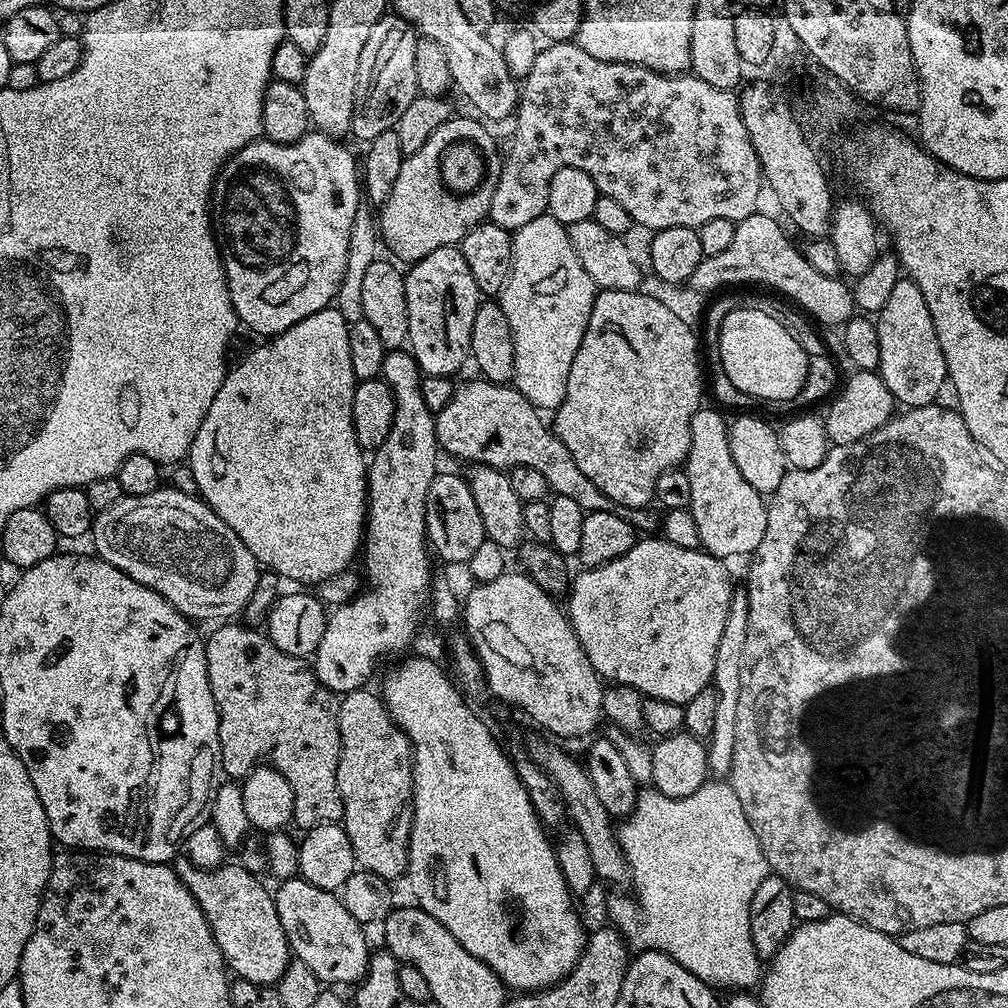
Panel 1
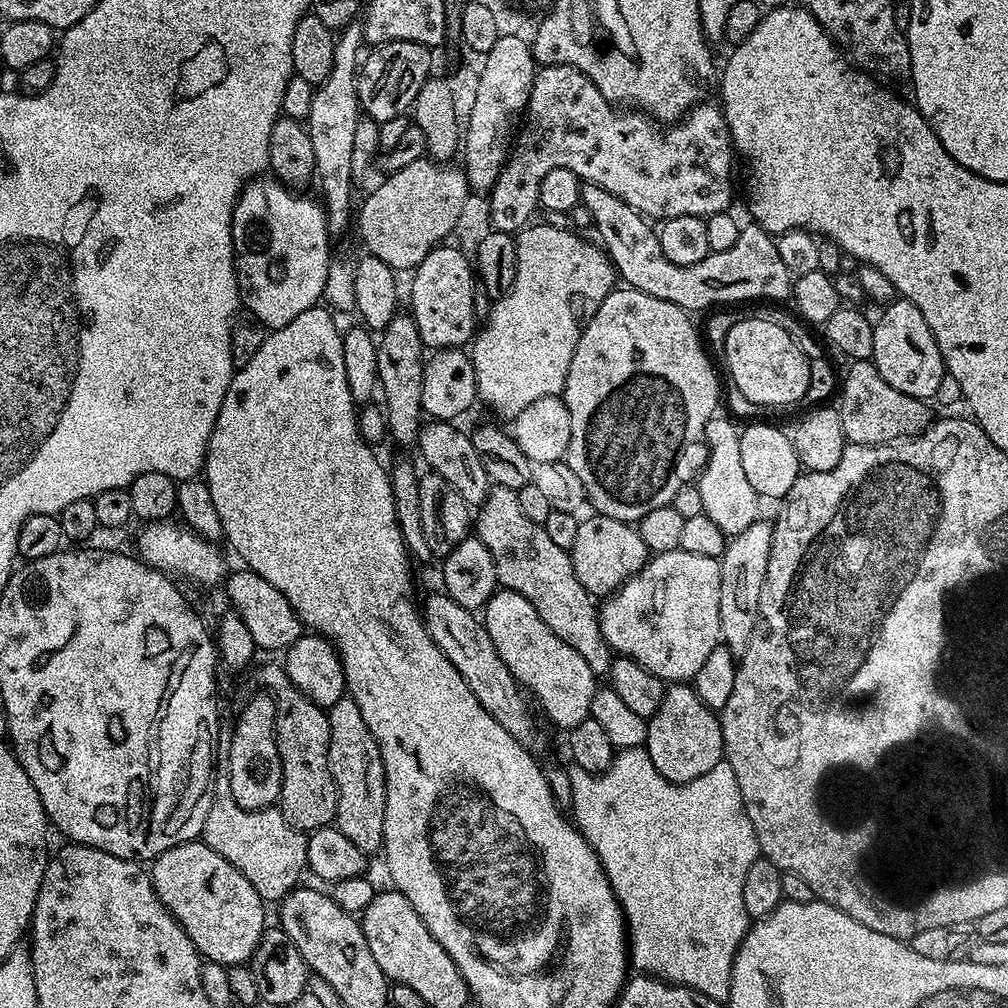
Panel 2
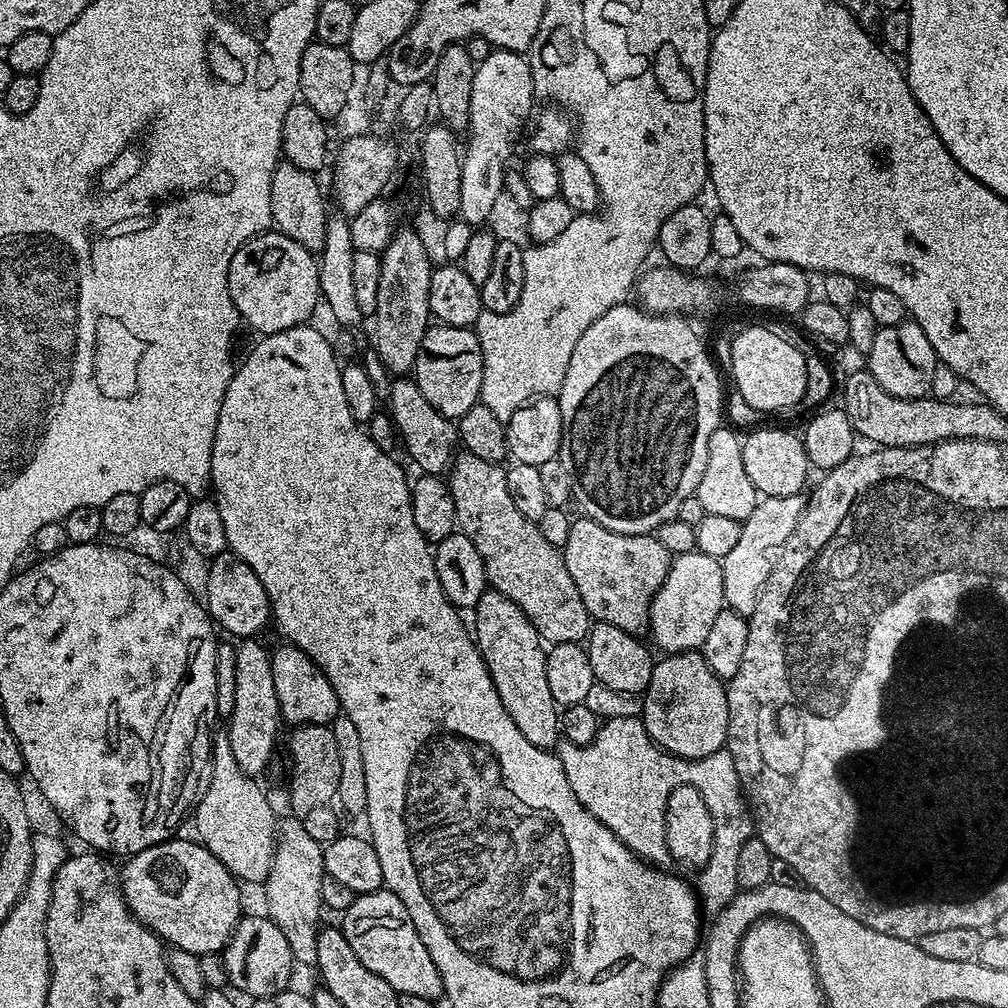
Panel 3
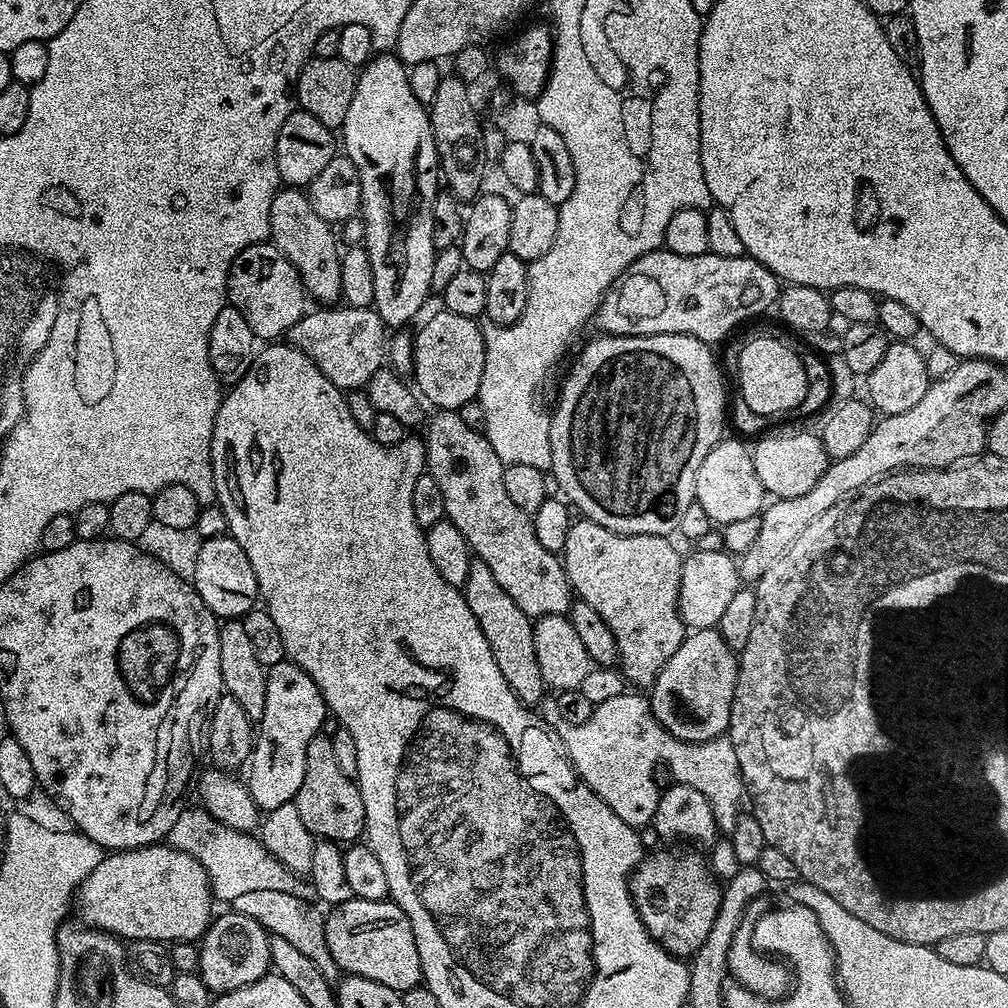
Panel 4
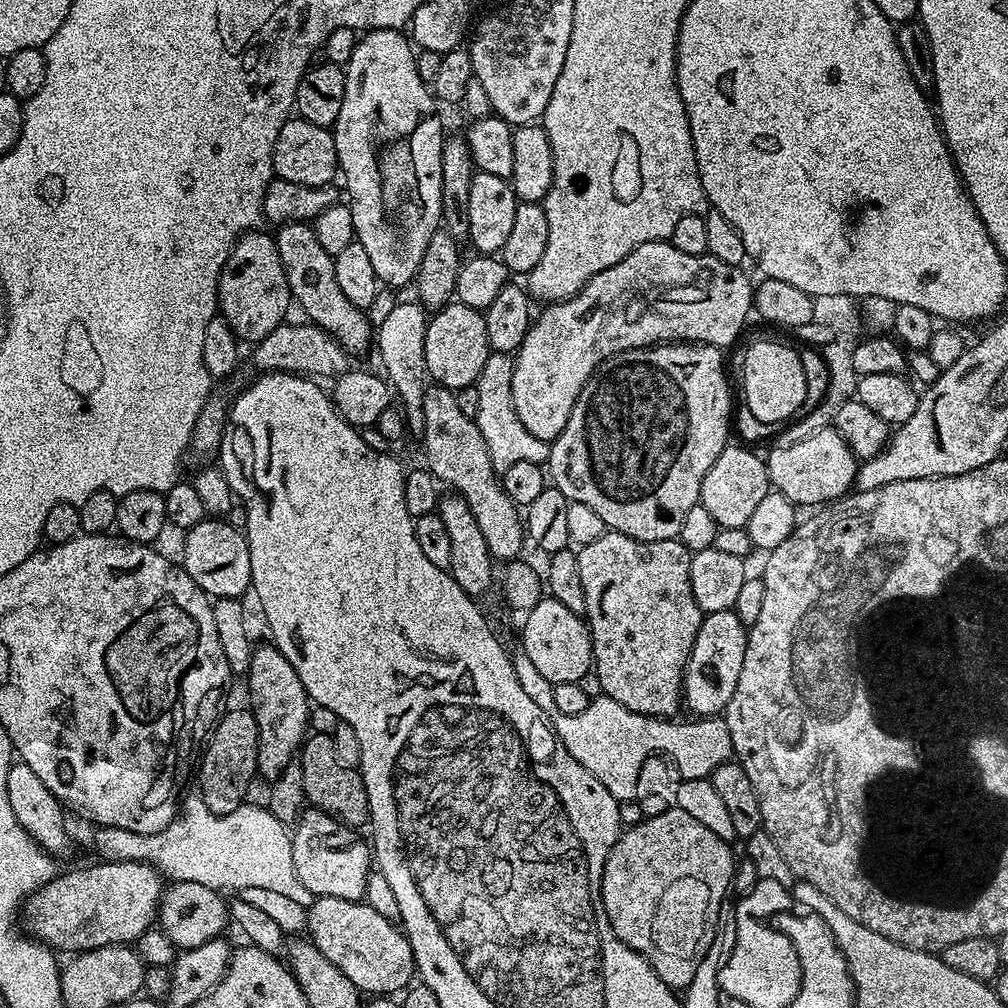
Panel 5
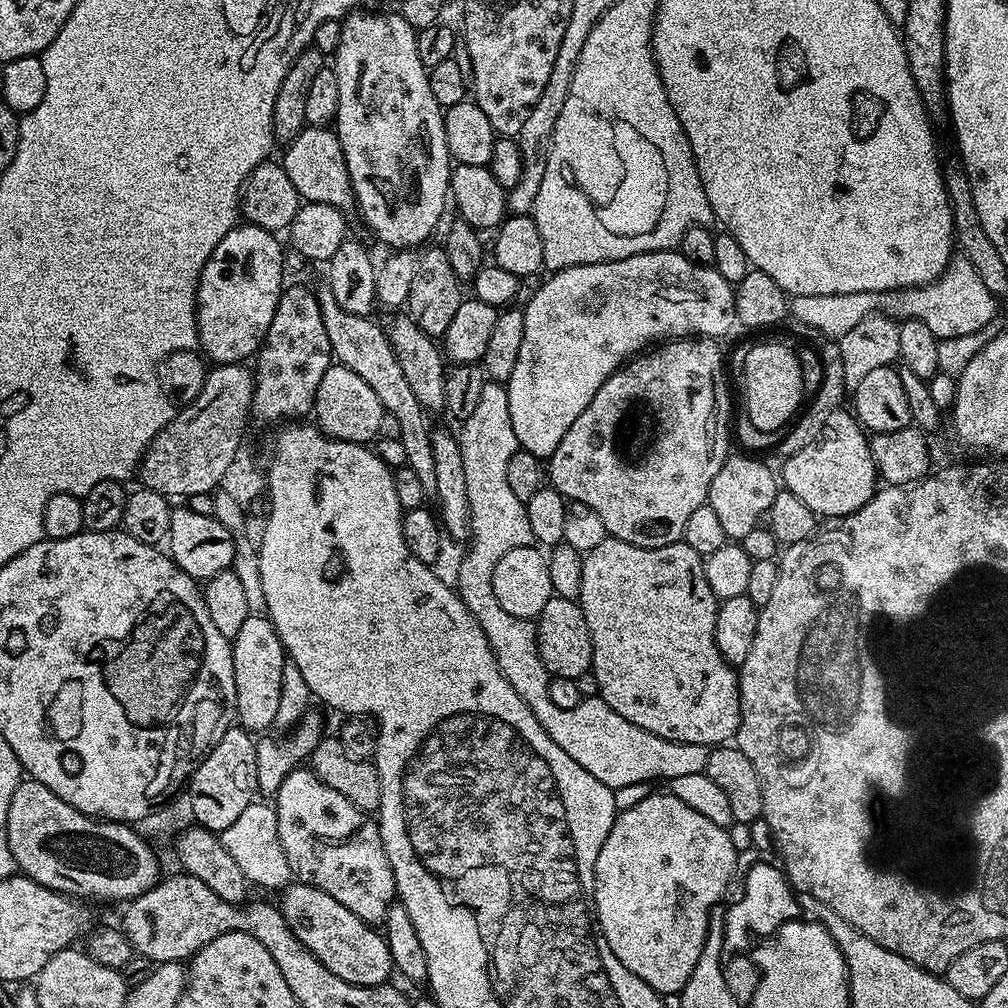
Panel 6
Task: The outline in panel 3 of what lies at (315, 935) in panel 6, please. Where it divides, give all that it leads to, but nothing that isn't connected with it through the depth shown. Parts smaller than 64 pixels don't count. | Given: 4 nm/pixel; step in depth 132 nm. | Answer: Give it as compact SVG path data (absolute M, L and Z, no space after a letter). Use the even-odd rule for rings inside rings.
M381 890L378 892L361 892L356 901L342 913L342 931L346 942L350 942L350 950L358 954L358 962L366 966L366 970L374 970L382 982L390 982L397 994L418 994L418 998L426 998L433 1002L439 1001L444 995L442 978L438 974L438 966L434 966L434 958L430 958L430 950L422 946L422 938L418 938L418 930L414 930L414 922L402 906L402 898L398 894Z

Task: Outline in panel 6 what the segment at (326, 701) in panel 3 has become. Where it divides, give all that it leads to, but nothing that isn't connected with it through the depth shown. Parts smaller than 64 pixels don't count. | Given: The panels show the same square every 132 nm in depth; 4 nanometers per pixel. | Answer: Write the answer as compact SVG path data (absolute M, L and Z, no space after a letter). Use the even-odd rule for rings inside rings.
M250 614L238 634L231 637L234 662L234 690L236 691L235 719L239 727L253 733L272 728L274 714L278 714L278 698L282 694L282 670L286 653L271 620L264 614Z

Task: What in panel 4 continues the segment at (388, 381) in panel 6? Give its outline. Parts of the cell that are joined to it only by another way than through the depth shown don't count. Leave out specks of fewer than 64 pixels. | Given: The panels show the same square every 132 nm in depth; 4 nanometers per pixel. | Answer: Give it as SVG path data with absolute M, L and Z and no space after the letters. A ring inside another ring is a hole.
M284 186L279 189L274 198L274 202L270 202L270 237L271 243L283 254L287 260L292 263L294 270L298 270L300 280L304 284L304 291L309 297L312 296L324 306L332 306L341 299L340 291L342 290L342 266L340 265L341 245L338 243L338 236L334 233L333 225L327 224L317 212L314 206L310 206L307 191L301 190L296 186Z

